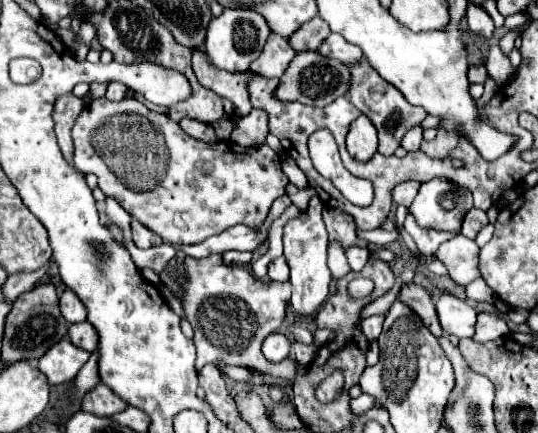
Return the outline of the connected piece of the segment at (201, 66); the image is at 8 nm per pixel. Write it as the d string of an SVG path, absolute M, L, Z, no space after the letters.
M193 49L193 71L203 87L231 99L235 105L235 113L243 117L251 111L247 93L247 81L251 81L249 73L229 73L211 67L203 49Z

